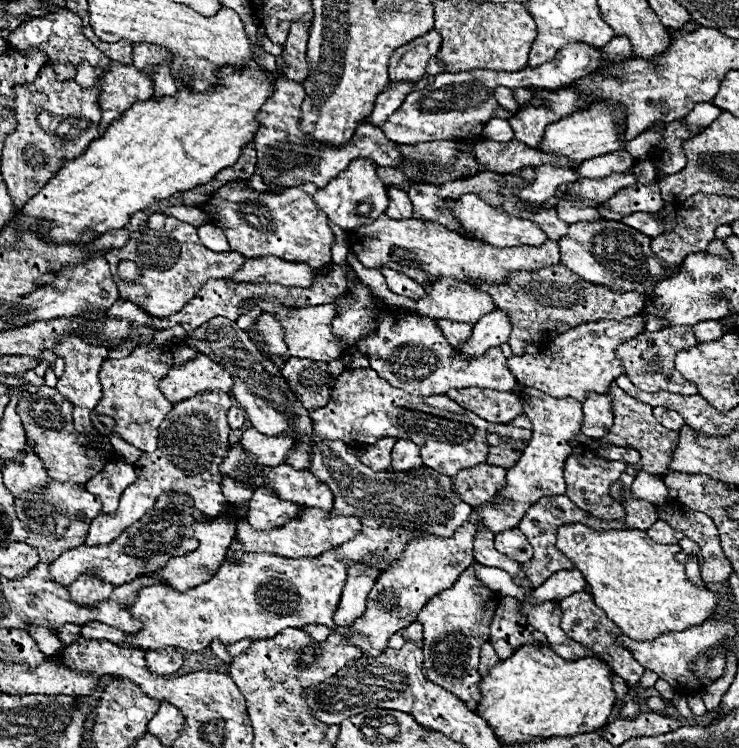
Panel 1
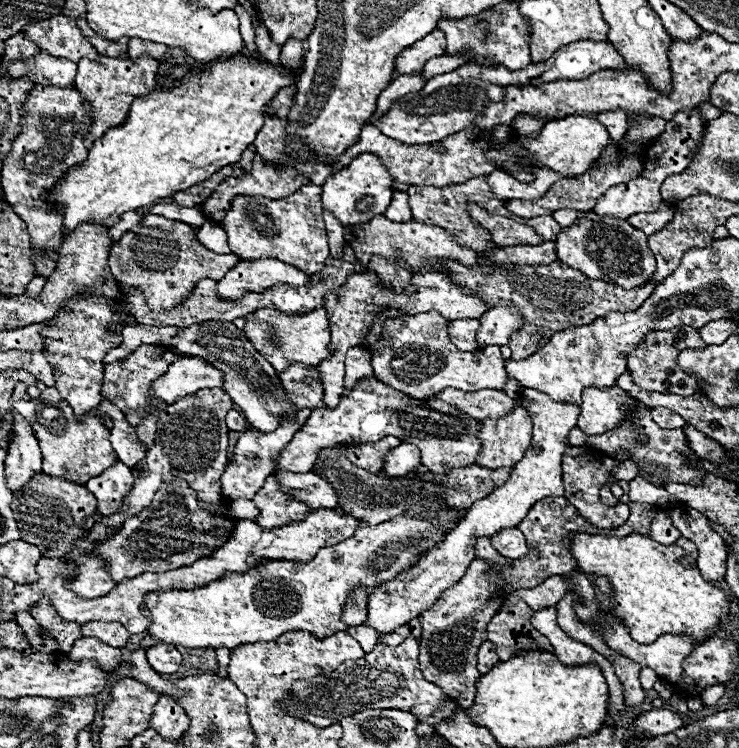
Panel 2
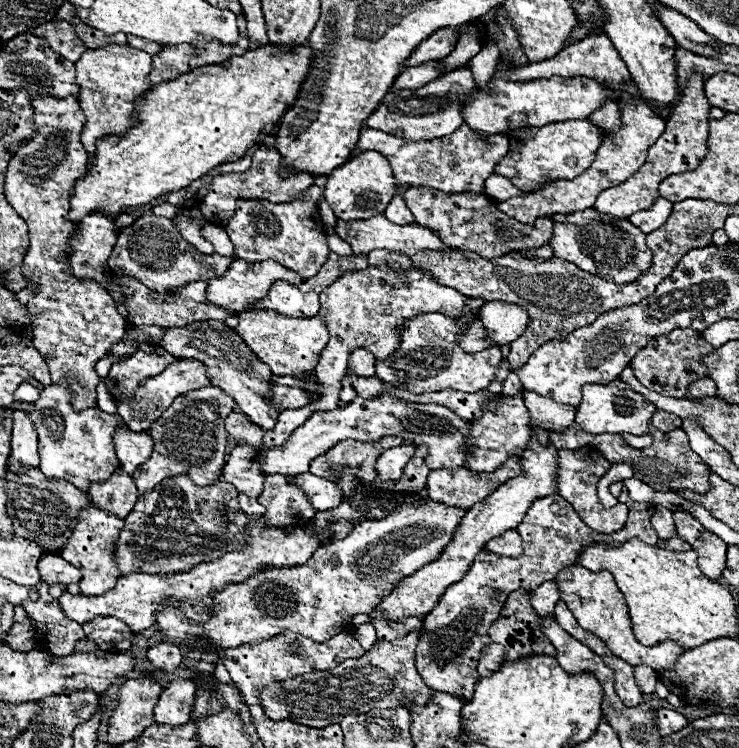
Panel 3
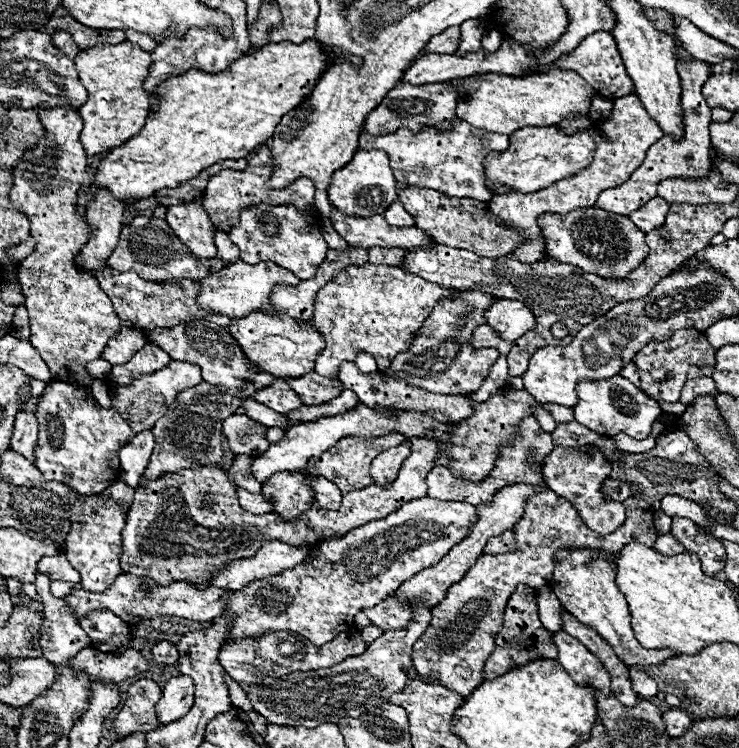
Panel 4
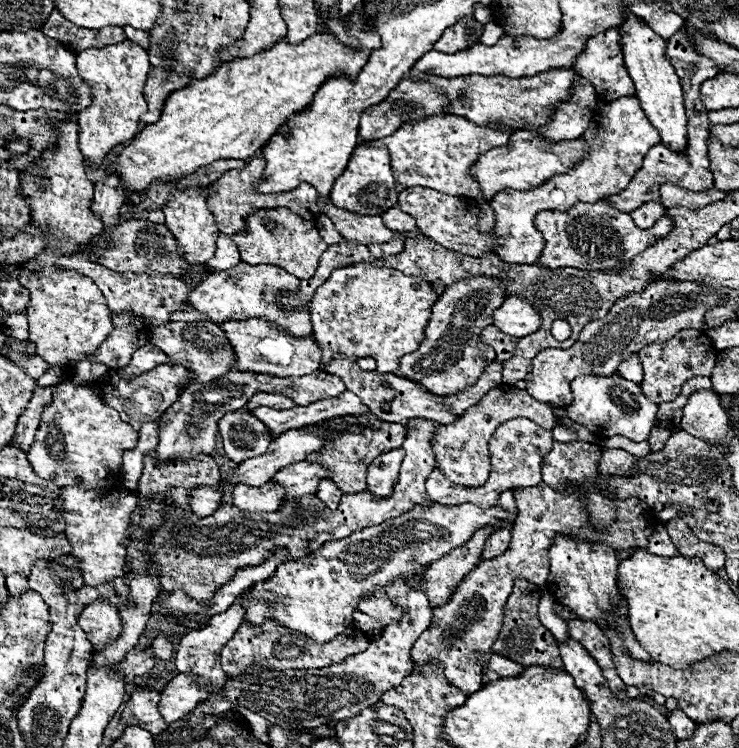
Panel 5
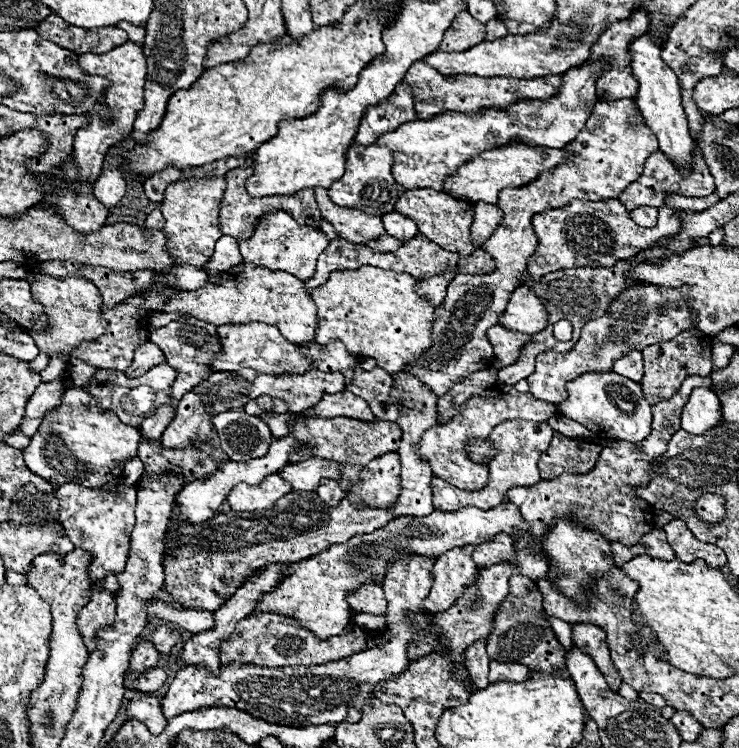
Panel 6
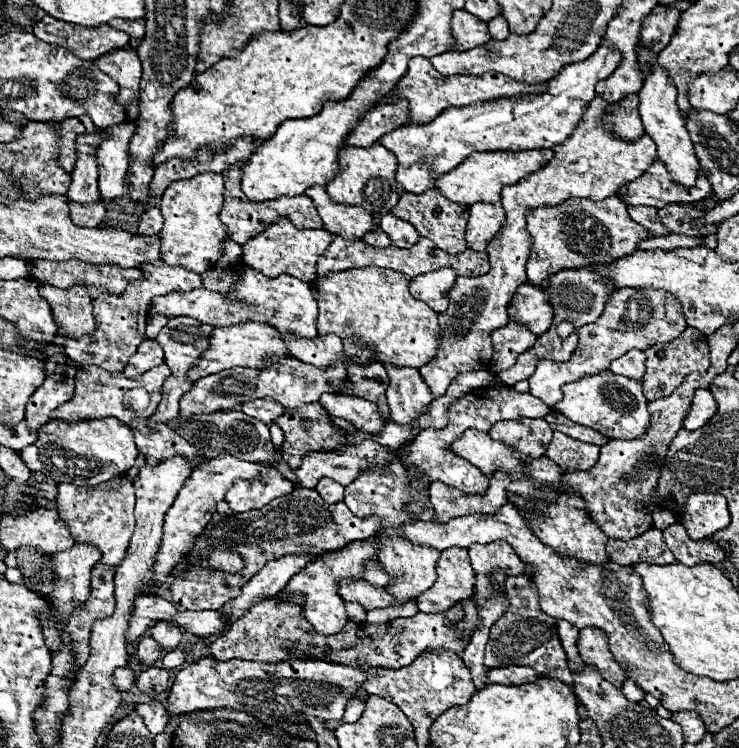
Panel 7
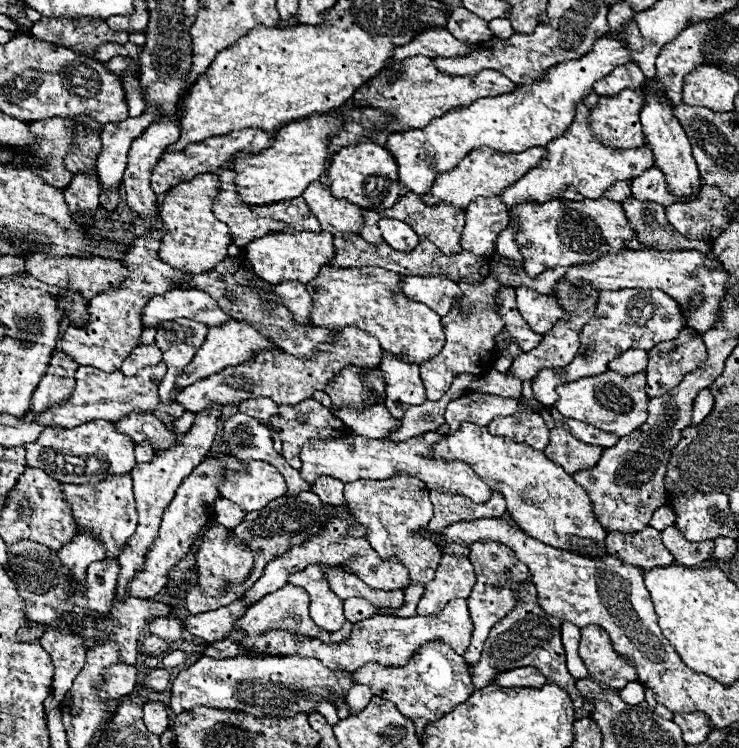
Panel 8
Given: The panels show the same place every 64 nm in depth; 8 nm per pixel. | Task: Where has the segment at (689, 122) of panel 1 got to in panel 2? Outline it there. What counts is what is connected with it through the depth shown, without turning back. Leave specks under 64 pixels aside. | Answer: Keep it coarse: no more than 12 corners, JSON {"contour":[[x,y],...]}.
{"contour":[[710,102],[700,104],[704,122],[712,122],[722,116],[722,110],[714,108]]}

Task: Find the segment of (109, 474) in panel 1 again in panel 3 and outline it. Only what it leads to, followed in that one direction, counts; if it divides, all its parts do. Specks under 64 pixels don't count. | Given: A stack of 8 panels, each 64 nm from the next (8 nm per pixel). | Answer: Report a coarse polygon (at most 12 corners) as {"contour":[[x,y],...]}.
{"contour":[[122,468],[88,494],[94,506],[126,518],[136,484]]}

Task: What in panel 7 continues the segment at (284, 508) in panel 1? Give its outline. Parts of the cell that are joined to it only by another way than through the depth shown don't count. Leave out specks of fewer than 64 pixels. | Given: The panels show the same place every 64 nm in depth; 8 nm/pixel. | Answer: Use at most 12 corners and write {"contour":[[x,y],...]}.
{"contour":[[372,440],[336,452],[308,452],[292,470],[298,488],[322,476],[350,484],[360,472],[400,460]]}

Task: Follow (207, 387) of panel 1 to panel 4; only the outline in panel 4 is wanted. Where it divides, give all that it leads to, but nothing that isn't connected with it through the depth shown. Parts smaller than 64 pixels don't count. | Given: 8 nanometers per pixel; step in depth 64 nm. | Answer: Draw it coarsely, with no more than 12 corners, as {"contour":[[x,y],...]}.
{"contour":[[174,362],[126,388],[110,378],[112,408],[134,432],[150,430],[178,392],[202,382]]}

